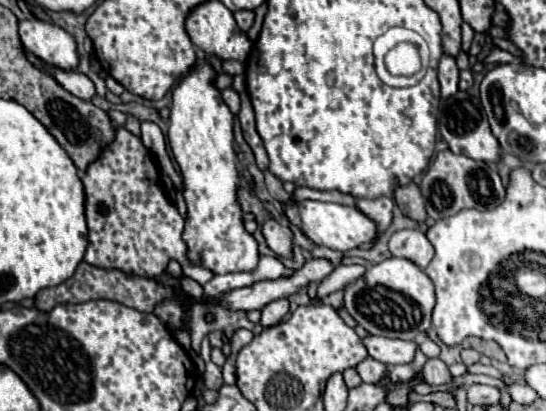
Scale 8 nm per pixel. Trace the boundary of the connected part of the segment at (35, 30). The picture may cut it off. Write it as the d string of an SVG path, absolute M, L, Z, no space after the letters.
M37 18L21 20L19 38L27 48L27 52L45 60L49 66L63 70L77 68L79 54L75 40L63 28Z

